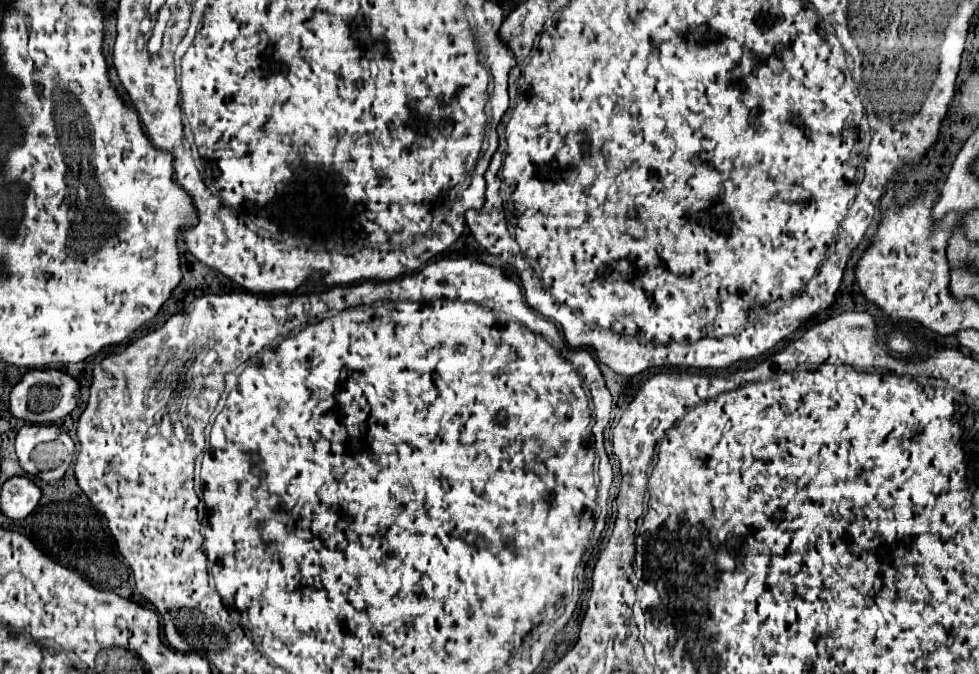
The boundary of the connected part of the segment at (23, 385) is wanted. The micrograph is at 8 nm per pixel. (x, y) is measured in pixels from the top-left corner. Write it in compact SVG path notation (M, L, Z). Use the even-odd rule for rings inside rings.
M31 369L13 387L9 397L9 413L25 423L55 423L77 407L79 381L59 369Z

